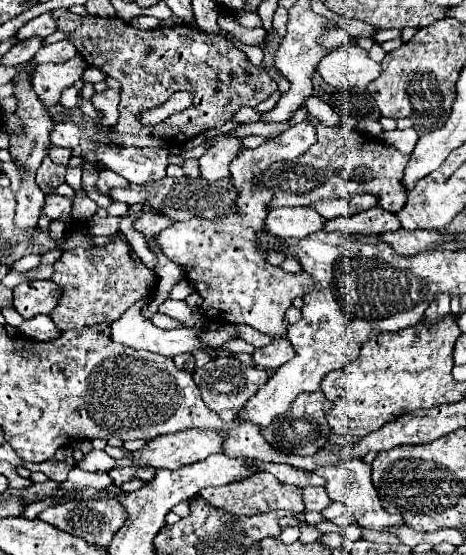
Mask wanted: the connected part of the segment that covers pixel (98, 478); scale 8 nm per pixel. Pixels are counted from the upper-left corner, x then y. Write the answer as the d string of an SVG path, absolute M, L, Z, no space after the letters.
M74 466L68 474L68 478L64 482L60 482L60 488L62 490L72 490L72 492L78 492L78 490L84 490L84 488L104 488L112 484L110 476L106 472L86 472L78 466Z

